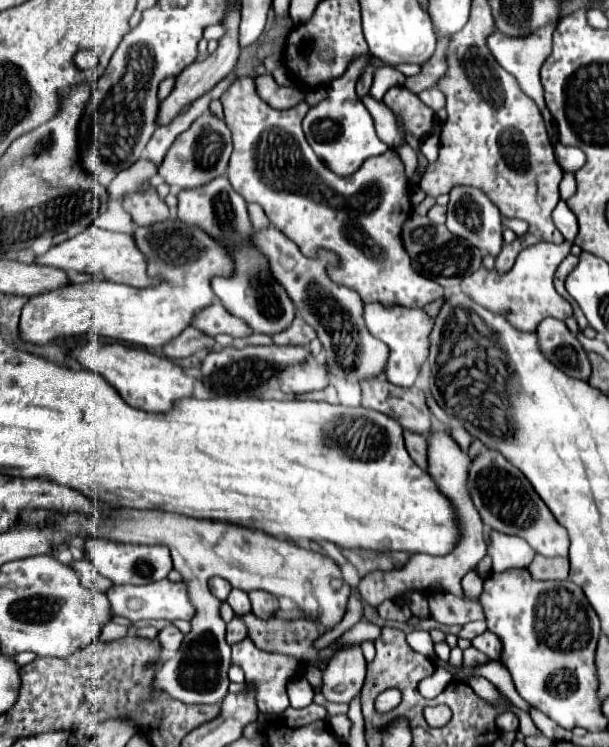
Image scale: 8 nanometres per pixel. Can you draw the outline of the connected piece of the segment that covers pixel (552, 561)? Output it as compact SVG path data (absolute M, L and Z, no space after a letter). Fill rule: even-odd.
M534 556L528 572L534 580L566 580L568 578L568 558L544 558Z

